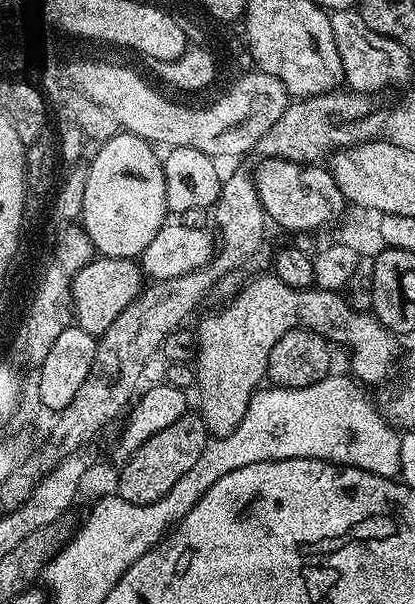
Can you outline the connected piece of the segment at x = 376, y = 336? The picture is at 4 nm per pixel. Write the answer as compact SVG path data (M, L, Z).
M272 272L252 279L245 286L246 283L227 301L231 301L227 306L200 319L196 329L197 409L211 435L230 434L236 424L244 420L244 412L248 412L254 391L267 381L270 368L268 356L284 332L305 328L331 344L346 342L347 348L354 353L350 366L354 369L353 377L359 383L382 382L393 372L399 339L378 323L373 313L361 314L353 310L339 291L317 288L297 290L284 284L284 280Z

